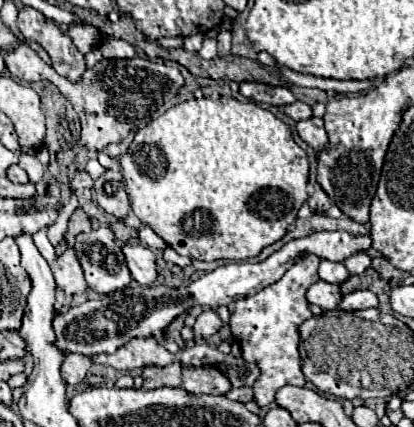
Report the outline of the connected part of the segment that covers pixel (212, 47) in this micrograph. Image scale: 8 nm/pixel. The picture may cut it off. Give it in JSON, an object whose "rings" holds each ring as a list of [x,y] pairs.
{"rings":[[[209,32],[209,38],[205,38],[203,48],[199,50],[199,56],[205,60],[214,59],[215,56],[217,56],[217,44],[215,44],[215,38],[213,38],[213,36],[215,36],[215,34]]]}

